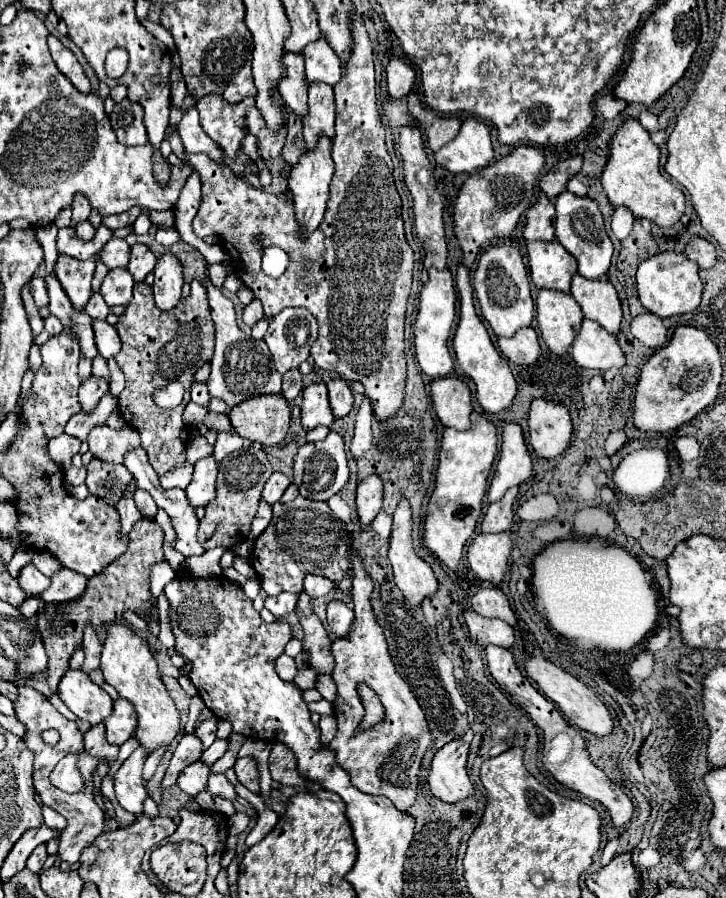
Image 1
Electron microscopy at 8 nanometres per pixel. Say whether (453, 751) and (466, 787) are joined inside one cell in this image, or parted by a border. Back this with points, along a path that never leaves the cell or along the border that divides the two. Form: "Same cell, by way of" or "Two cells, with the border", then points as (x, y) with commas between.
Same cell, by way of (450, 772)

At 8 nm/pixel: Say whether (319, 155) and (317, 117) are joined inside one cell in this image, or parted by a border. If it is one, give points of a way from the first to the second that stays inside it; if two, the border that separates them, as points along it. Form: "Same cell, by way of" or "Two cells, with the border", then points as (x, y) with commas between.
Two cells, with the border (306, 149), (314, 148), (314, 146), (317, 144), (318, 136), (320, 134), (327, 134), (332, 139)

